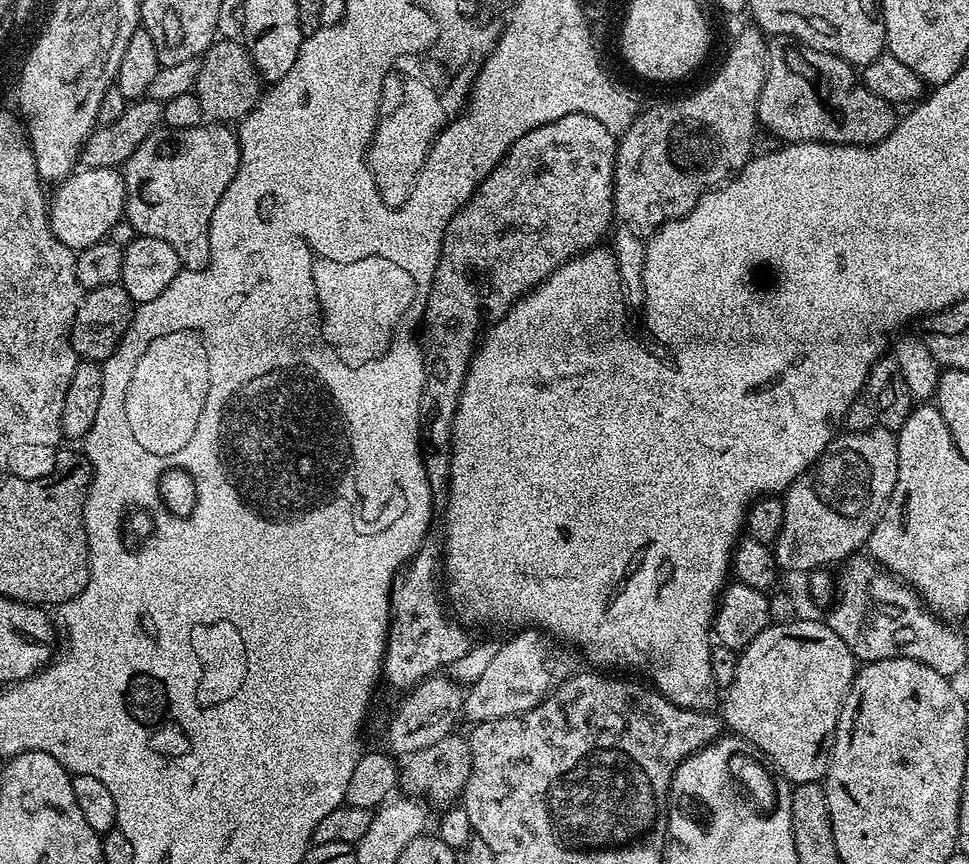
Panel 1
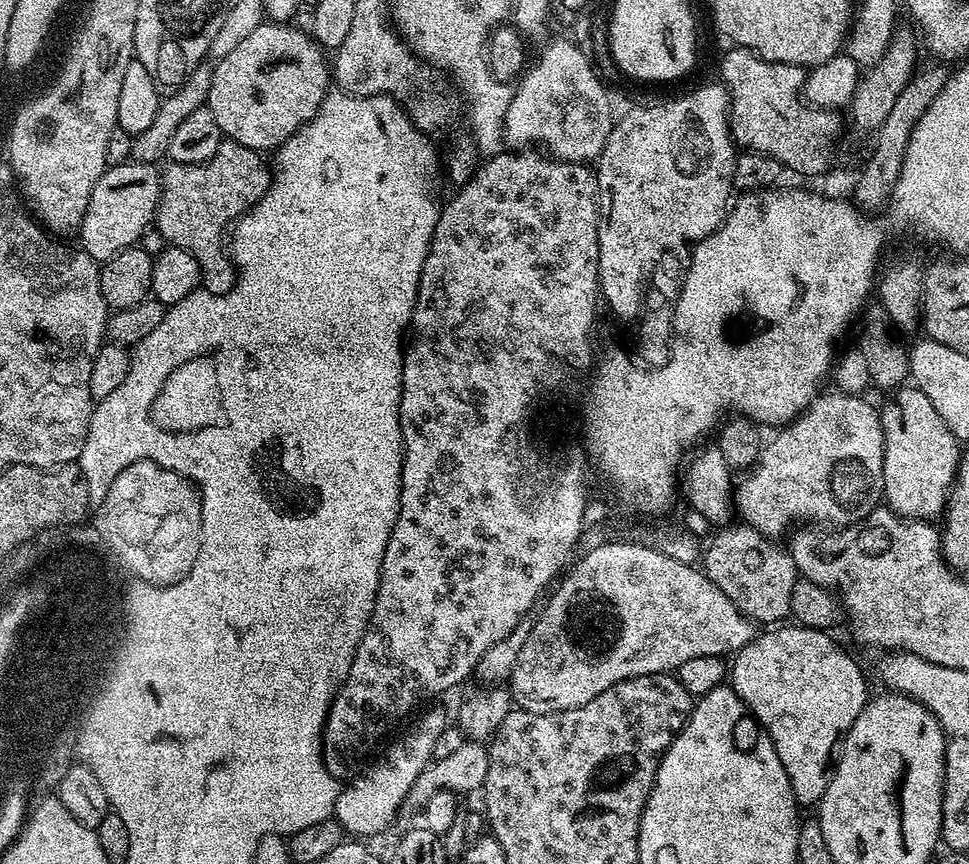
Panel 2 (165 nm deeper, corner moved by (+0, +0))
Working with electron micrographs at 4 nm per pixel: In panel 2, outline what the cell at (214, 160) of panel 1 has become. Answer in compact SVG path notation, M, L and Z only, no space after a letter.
M227 138L221 139L218 150L211 160L205 164L173 164L163 169L160 178L160 201L156 207L154 227L160 231L162 238L173 248L186 250L200 263L200 278L203 291L221 296L229 291L236 281L235 269L229 253L220 243L225 243L226 229L233 222L240 219L251 205L257 204L266 194L272 182L272 173L269 165L264 165L265 157L254 151L253 148L242 146L238 142Z

